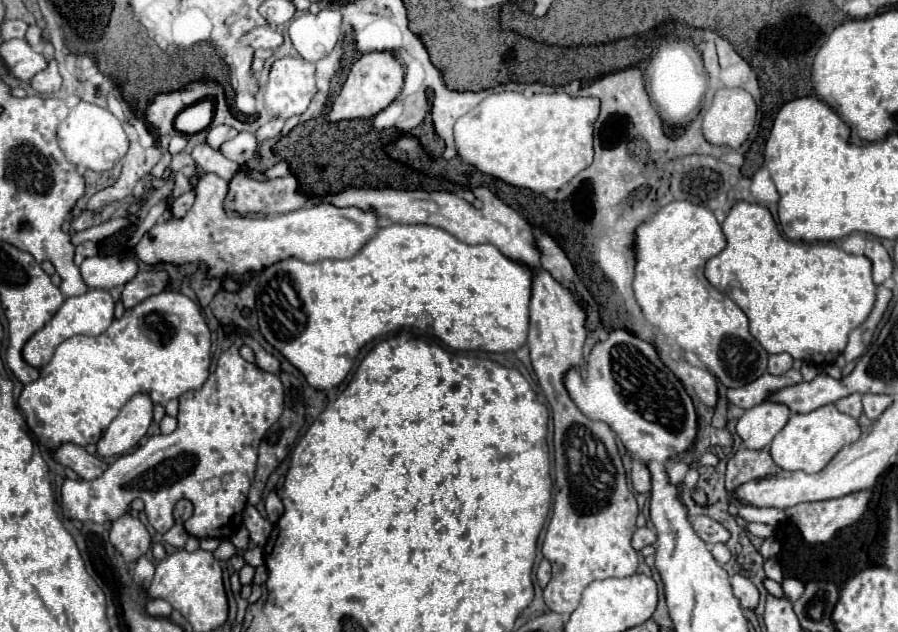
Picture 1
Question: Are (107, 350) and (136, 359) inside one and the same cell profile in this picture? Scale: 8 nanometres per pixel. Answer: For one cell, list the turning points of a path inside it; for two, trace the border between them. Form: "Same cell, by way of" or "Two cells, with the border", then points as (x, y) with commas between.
Same cell, by way of (122, 351), (133, 345)

